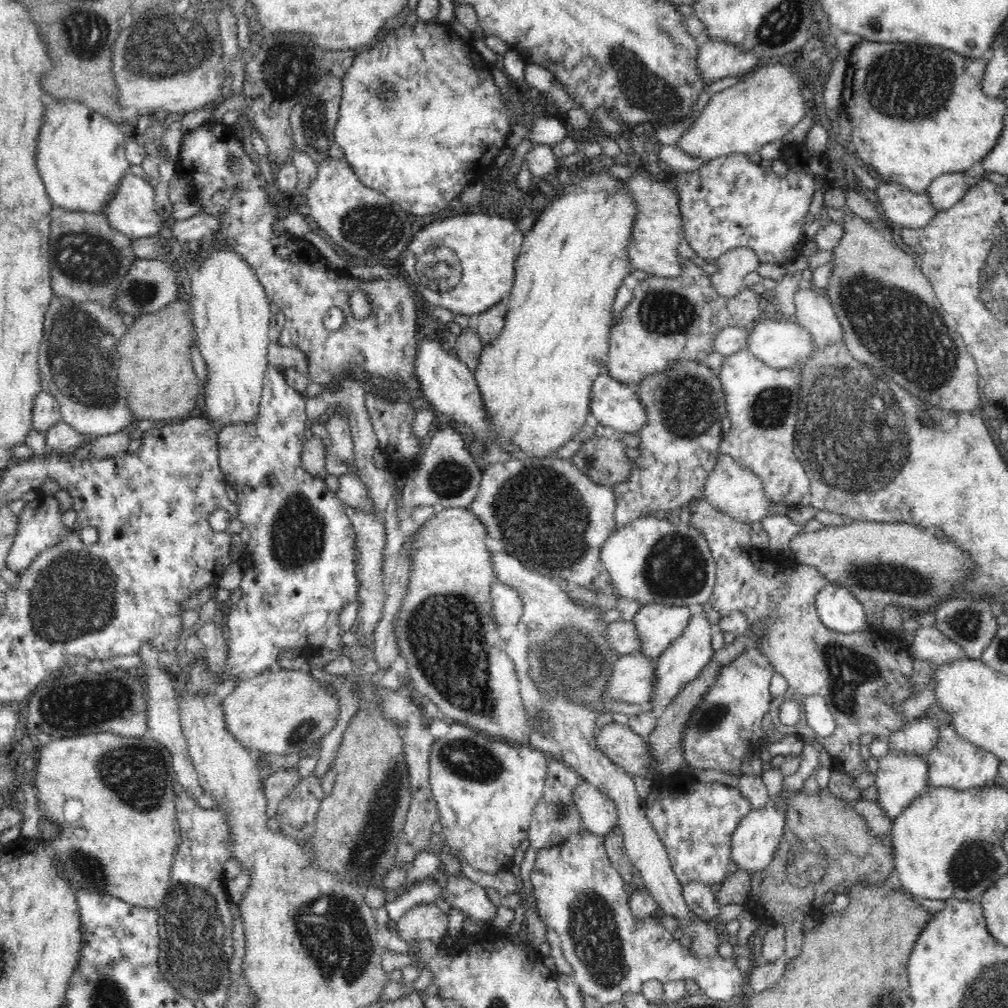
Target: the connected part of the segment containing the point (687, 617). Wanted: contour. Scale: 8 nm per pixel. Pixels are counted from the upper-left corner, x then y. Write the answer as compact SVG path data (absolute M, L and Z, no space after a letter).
M660 602L641 606L633 618L640 637L639 652L656 660L682 634L692 618L687 606L664 606Z

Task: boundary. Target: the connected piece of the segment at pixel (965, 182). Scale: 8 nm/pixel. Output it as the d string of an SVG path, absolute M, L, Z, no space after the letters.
M964 173L943 174L934 179L927 190L931 205L937 210L946 210L954 206L967 193L969 186L984 179L984 173L968 177Z

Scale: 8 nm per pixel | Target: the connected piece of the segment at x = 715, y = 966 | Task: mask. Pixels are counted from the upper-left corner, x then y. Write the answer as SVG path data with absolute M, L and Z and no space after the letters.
M581 829L559 846L538 850L536 862L530 872L530 882L536 898L536 915L542 924L557 932L562 941L564 957L573 969L573 979L579 984L583 994L593 998L595 1003L623 1004L622 998L627 992L642 994L644 982L652 979L660 980L665 985L670 981L686 981L692 978L699 986L699 992L712 1000L729 1002L734 995L739 994L744 976L736 965L735 955L731 958L716 955L712 959L698 959L690 948L680 946L672 933L661 925L660 918L666 915L661 910L642 920L634 918L629 907L629 898L635 892L633 884L626 887L622 875L608 859L603 838L597 834Z

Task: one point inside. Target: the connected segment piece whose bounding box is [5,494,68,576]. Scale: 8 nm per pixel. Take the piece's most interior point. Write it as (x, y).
(40, 526)

